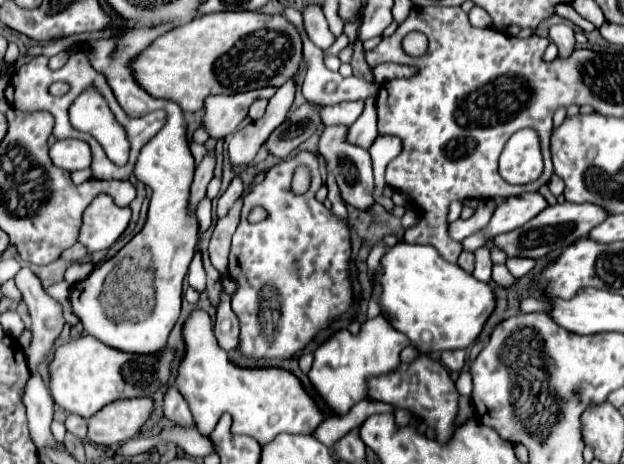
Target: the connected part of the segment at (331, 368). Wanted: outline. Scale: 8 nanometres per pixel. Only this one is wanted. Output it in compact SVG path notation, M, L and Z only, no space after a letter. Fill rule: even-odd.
M385 315L369 319L361 325L359 335L349 333L347 329L335 333L329 341L325 341L315 351L315 361L309 371L309 381L313 389L321 395L331 415L341 417L349 413L349 409L363 401L369 391L369 379L393 373L399 369L399 353L409 345L409 339L403 333L395 331L391 321Z

